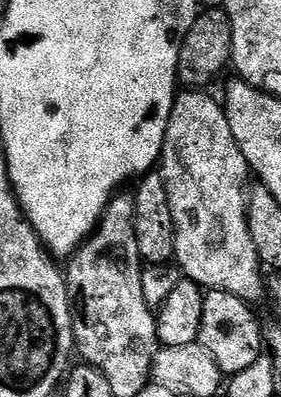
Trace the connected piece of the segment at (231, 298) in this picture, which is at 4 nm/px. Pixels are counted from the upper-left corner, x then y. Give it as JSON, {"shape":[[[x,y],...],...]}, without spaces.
{"shape":[[[205,291],[203,319],[199,325],[197,342],[211,355],[222,376],[232,377],[243,373],[243,369],[255,365],[255,361],[262,358],[263,326],[249,307],[252,306],[246,300],[235,297],[235,293]]]}

